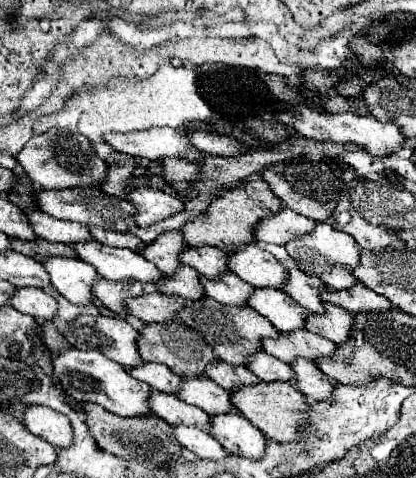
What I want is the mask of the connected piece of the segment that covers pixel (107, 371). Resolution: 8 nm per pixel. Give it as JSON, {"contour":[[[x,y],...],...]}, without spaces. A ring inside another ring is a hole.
{"contour":[[[67,349],[53,357],[55,375],[59,377],[65,393],[79,403],[95,403],[103,409],[119,415],[119,417],[135,417],[135,415],[151,415],[149,407],[149,395],[151,387],[147,383],[131,377],[119,363],[107,359],[99,351],[79,351],[79,349]]]}

